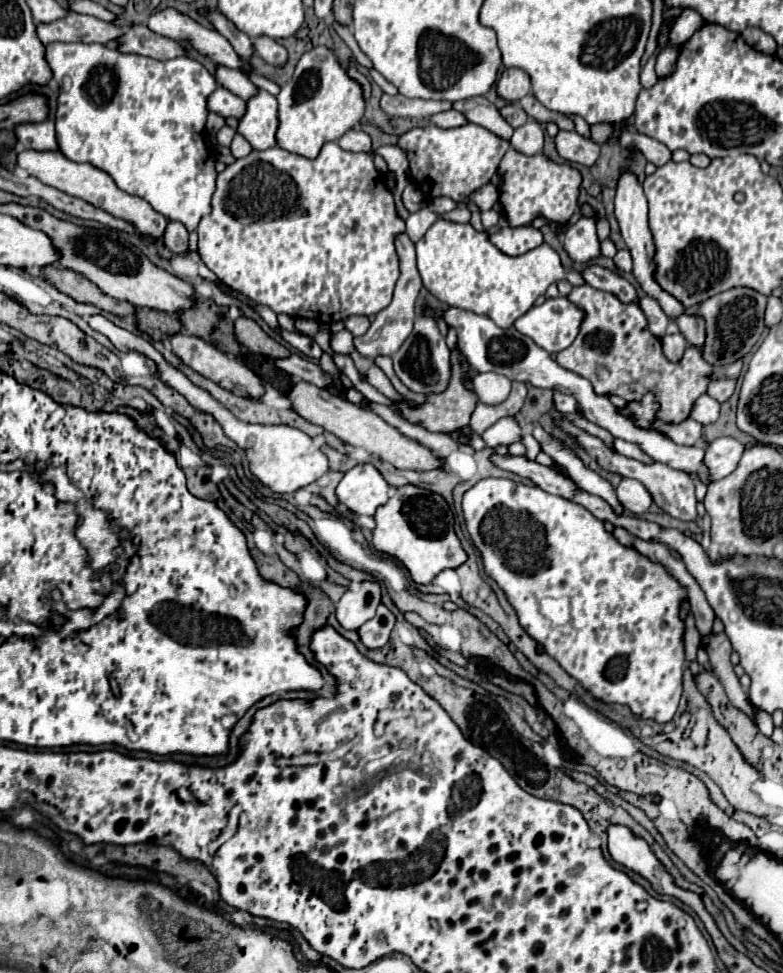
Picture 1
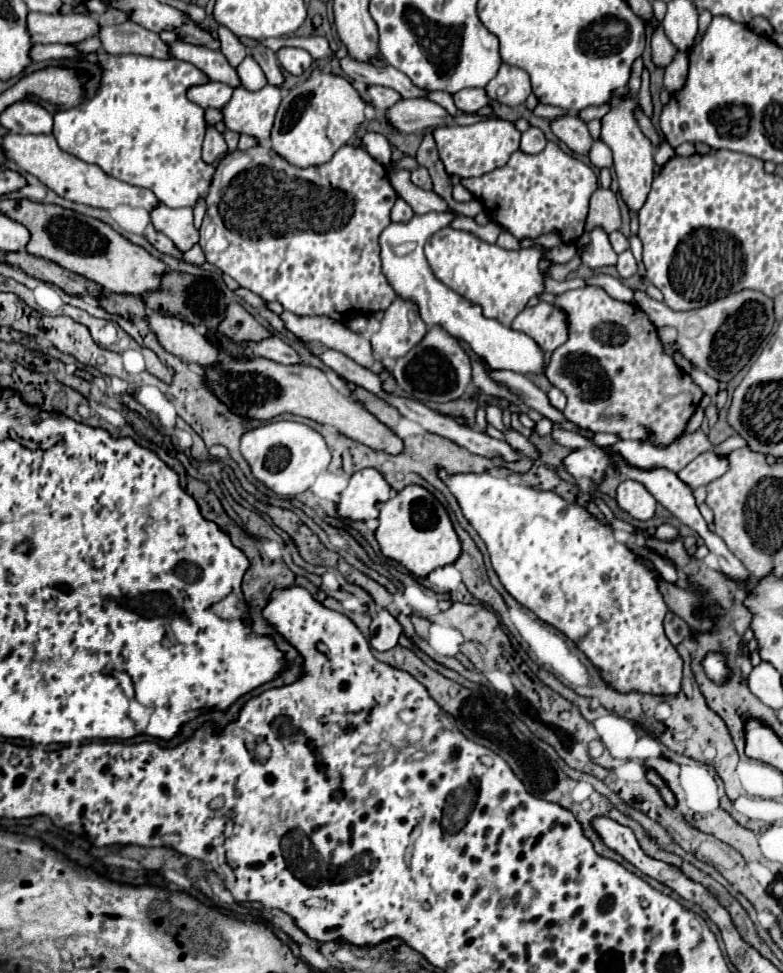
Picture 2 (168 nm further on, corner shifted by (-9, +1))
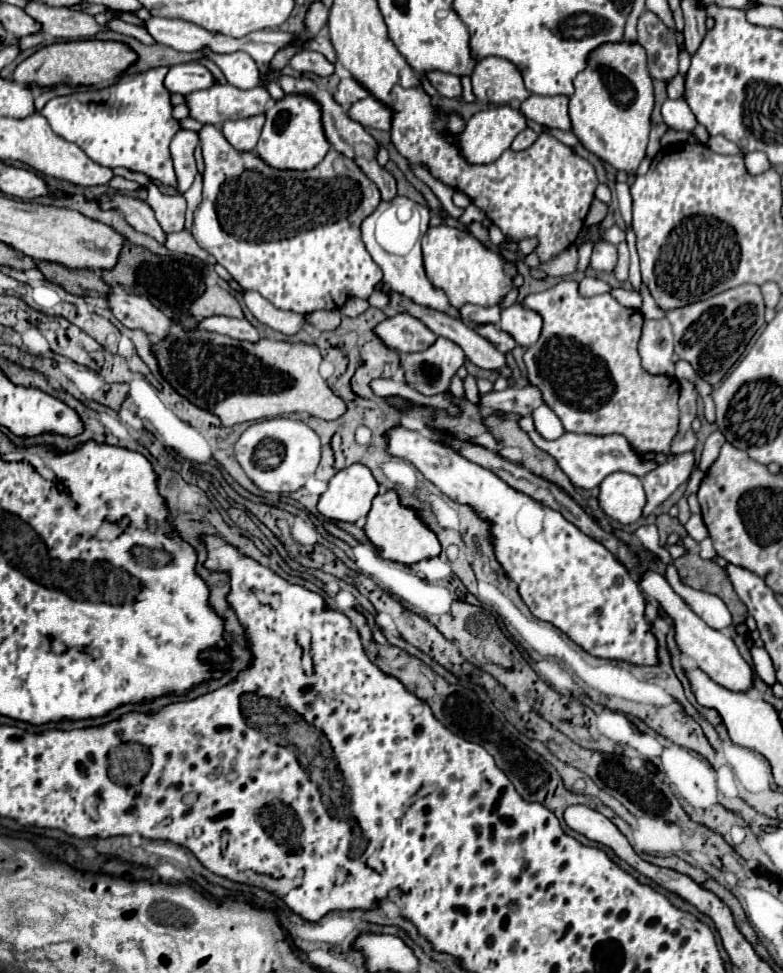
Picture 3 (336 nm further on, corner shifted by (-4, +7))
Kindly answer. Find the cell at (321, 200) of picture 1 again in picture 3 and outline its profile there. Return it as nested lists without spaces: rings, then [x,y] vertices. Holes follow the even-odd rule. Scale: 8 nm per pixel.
[[[203,125],[199,131],[203,147],[203,201],[195,211],[193,237],[207,253],[221,263],[241,287],[261,293],[279,309],[311,313],[317,309],[341,309],[347,299],[367,299],[383,273],[367,253],[359,225],[381,201],[377,185],[339,151],[329,149],[325,159],[311,171],[277,171],[265,167],[253,153],[239,153],[229,147],[219,127]]]

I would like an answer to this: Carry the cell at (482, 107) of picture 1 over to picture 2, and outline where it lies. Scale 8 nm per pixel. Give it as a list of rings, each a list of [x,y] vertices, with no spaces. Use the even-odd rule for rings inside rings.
[[[462,89],[454,95],[454,103],[464,113],[476,113],[490,103],[490,97],[484,89]]]

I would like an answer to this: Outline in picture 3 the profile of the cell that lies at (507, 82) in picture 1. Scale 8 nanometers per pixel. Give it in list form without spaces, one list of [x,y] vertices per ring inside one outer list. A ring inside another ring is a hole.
[[[485,57],[479,59],[471,73],[473,93],[477,101],[494,105],[522,102],[529,97],[521,73],[507,59]]]

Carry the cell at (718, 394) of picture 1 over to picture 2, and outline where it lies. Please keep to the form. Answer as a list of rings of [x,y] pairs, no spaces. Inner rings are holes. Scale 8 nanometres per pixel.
[[[694,369],[694,371],[690,373],[690,377],[694,379],[694,383],[698,383],[698,386],[702,389],[704,394],[707,394],[710,397],[715,397],[718,394],[719,382],[716,381],[714,377],[702,373],[700,369]]]

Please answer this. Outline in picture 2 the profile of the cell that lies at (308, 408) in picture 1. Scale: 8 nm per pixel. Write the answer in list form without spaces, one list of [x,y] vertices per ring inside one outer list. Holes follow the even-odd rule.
[[[262,357],[248,361],[222,361],[216,367],[206,367],[204,377],[230,411],[254,419],[272,419],[280,413],[292,413],[312,419],[322,425],[336,427],[342,435],[368,445],[370,449],[384,451],[388,455],[400,455],[404,451],[402,439],[382,421],[378,421],[366,407],[354,401],[350,395],[338,393],[326,379],[326,375],[310,365],[280,365]]]

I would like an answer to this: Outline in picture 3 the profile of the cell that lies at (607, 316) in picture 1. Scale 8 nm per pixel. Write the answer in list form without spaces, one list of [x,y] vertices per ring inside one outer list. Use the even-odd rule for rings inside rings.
[[[561,281],[543,293],[531,293],[521,299],[521,305],[539,313],[543,319],[539,341],[533,343],[523,355],[527,379],[541,391],[545,405],[549,405],[549,409],[553,409],[553,413],[561,419],[565,431],[591,435],[619,433],[629,441],[637,455],[651,453],[657,465],[671,461],[675,457],[671,453],[671,441],[677,435],[679,423],[679,383],[673,377],[649,375],[643,371],[637,355],[637,339],[641,333],[643,315],[637,309],[621,307],[609,293],[583,297],[579,295],[575,281]]]

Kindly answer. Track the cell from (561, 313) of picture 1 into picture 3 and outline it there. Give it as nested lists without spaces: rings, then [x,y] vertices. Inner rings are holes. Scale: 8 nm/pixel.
[[[515,303],[501,311],[499,327],[501,331],[509,333],[517,345],[531,347],[537,341],[537,335],[541,333],[543,321],[535,311],[525,311],[519,303]]]

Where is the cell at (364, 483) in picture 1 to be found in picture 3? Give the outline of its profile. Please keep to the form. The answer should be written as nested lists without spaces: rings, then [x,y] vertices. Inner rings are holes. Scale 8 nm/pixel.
[[[351,465],[331,477],[327,491],[317,503],[317,511],[335,521],[355,523],[369,513],[377,491],[379,483],[369,469],[365,465]]]

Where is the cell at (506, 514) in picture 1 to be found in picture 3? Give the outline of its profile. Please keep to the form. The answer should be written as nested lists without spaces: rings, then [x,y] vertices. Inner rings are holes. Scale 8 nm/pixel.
[[[395,425],[385,435],[389,455],[413,463],[441,493],[457,503],[471,505],[483,519],[491,521],[497,561],[503,565],[507,577],[517,581],[519,595],[533,617],[555,625],[595,657],[633,665],[657,663],[657,639],[643,615],[645,599],[641,589],[611,551],[581,533],[559,511],[515,491],[489,469],[457,453],[449,453],[445,445],[423,437],[419,431]]]

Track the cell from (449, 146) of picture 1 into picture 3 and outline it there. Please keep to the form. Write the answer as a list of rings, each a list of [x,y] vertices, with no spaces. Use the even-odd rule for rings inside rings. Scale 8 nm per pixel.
[[[503,105],[503,107],[493,107],[493,109],[485,109],[475,113],[469,121],[465,131],[455,137],[453,141],[457,141],[461,155],[469,161],[469,163],[493,163],[505,149],[511,147],[513,139],[527,127],[527,117],[519,111],[513,109],[511,105]]]

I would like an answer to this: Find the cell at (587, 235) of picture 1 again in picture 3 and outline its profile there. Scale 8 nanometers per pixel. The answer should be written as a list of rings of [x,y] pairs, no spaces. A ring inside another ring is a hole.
[[[607,241],[597,243],[591,255],[591,267],[597,271],[615,271],[615,265],[617,265],[617,247]]]

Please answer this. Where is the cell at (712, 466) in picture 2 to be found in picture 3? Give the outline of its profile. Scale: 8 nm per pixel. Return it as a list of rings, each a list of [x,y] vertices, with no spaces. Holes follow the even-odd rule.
[[[681,453],[669,463],[655,467],[641,481],[647,495],[647,503],[643,507],[643,517],[649,517],[681,483],[685,483],[693,471],[695,457],[693,453]]]

